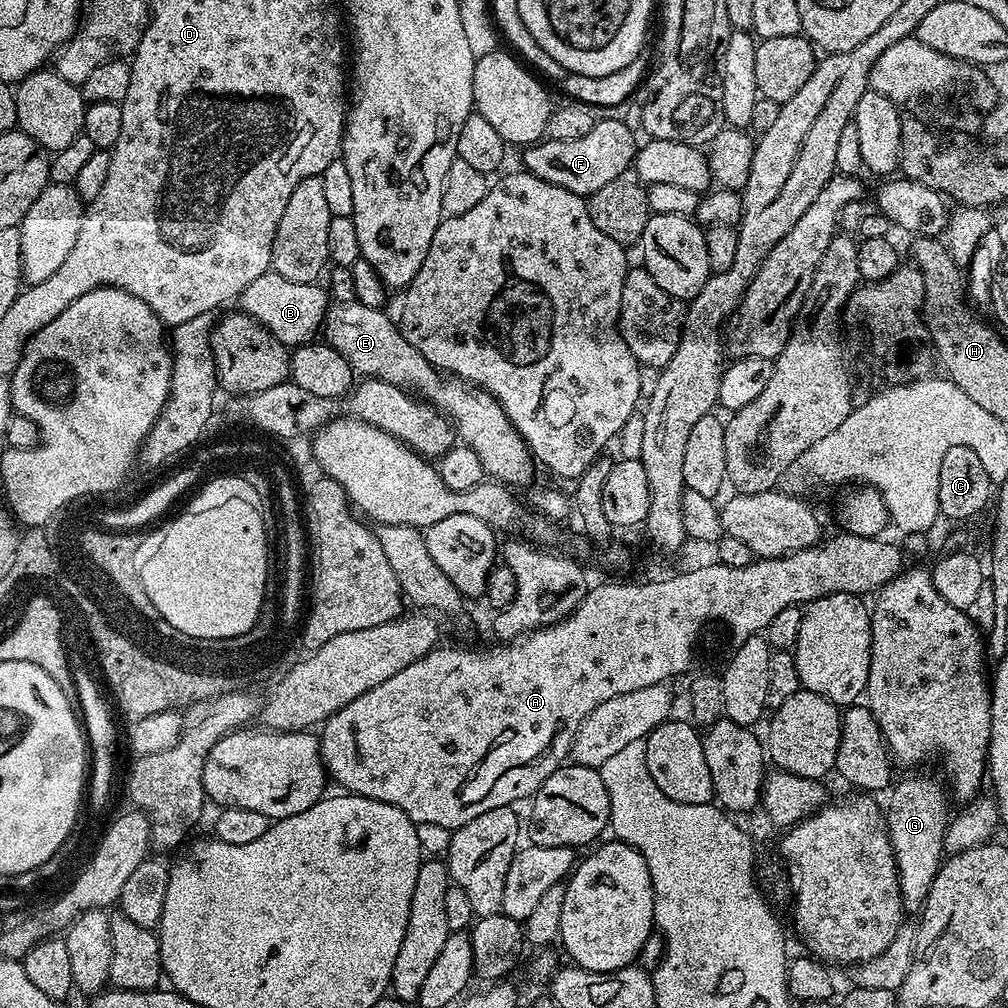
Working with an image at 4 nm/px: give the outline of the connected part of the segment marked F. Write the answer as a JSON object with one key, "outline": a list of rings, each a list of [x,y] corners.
{"outline":[[[620,118],[597,119],[594,130],[582,138],[566,142],[547,138],[523,149],[523,171],[536,175],[546,182],[554,183],[578,196],[591,198],[598,190],[615,185],[624,171],[633,167],[638,151],[637,133],[625,126]]]}

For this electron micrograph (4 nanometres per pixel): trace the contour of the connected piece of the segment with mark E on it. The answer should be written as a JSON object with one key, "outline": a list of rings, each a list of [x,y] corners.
{"outline":[[[356,300],[333,303],[324,314],[323,339],[331,348],[338,350],[346,362],[350,362],[357,377],[390,382],[405,390],[415,390],[433,408],[449,417],[459,443],[470,446],[470,450],[482,458],[485,473],[493,481],[509,486],[530,483],[537,468],[532,451],[498,401],[486,389],[469,380],[462,380],[459,376],[445,374],[422,358],[422,354],[418,354],[418,350],[414,350],[414,346],[402,338],[393,317],[391,320],[386,313],[384,308],[362,306]]]}

